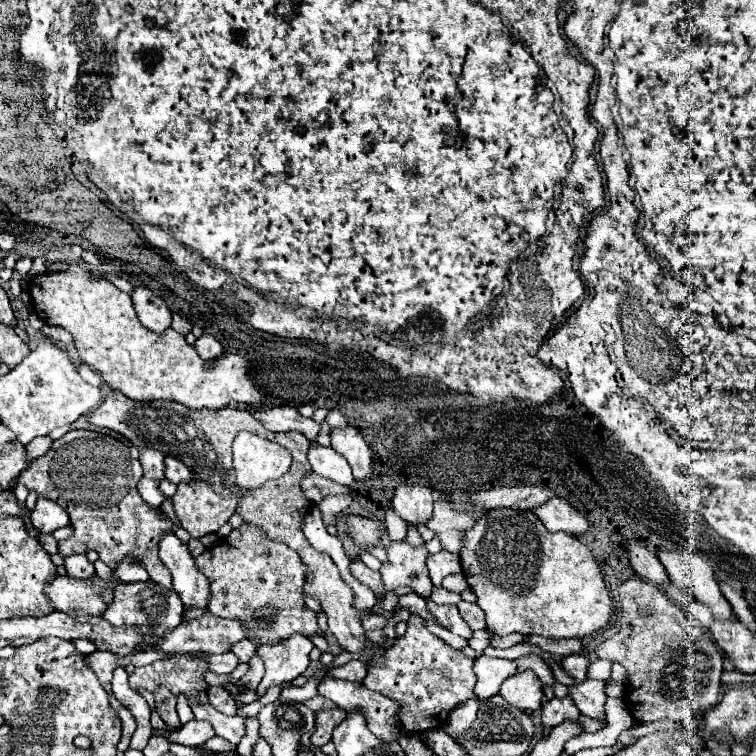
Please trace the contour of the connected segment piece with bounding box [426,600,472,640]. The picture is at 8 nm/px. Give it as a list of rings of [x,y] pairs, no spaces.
[[[426,600],[426,604],[428,604],[428,612],[438,620],[440,626],[448,628],[450,632],[454,632],[454,634],[458,634],[458,636],[462,636],[466,640],[472,638],[472,630],[462,620],[456,606],[452,606],[452,604],[434,604],[432,600]]]

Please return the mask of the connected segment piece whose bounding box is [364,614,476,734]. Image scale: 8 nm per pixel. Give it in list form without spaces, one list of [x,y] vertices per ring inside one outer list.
[[[412,614],[404,636],[394,642],[386,656],[368,666],[364,686],[400,704],[398,720],[402,732],[414,734],[436,730],[444,728],[442,724],[446,724],[448,712],[452,712],[458,704],[474,698],[476,674],[472,670],[472,664],[472,658],[466,658],[460,650],[450,648],[444,640],[430,634],[422,624],[422,618]]]

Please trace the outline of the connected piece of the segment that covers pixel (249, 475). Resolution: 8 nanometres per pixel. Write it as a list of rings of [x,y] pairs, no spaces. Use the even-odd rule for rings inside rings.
[[[250,432],[240,434],[234,442],[236,486],[244,494],[248,488],[276,480],[288,472],[290,460],[290,452],[284,446]]]

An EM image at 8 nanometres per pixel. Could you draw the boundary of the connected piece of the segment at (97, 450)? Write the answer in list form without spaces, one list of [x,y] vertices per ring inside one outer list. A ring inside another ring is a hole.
[[[70,430],[60,440],[52,442],[44,456],[30,462],[16,482],[58,502],[68,512],[74,534],[68,540],[58,542],[60,556],[96,550],[100,560],[110,568],[116,568],[124,558],[132,558],[148,570],[156,584],[172,588],[170,572],[158,558],[158,542],[164,532],[174,532],[174,524],[160,508],[156,510],[144,504],[136,490],[140,478],[142,466],[130,456],[126,444],[98,432]]]

